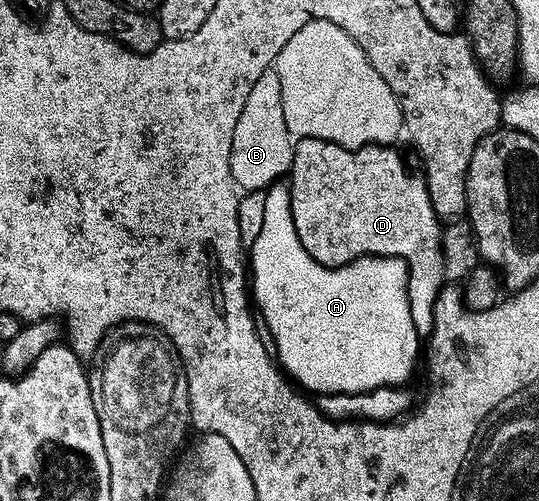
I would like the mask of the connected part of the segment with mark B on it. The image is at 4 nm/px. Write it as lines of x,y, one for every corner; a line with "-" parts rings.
270,67
254,82
242,114
238,116
231,143
232,179
243,191
263,190
291,171
294,152
294,140
284,120
280,78
275,67

